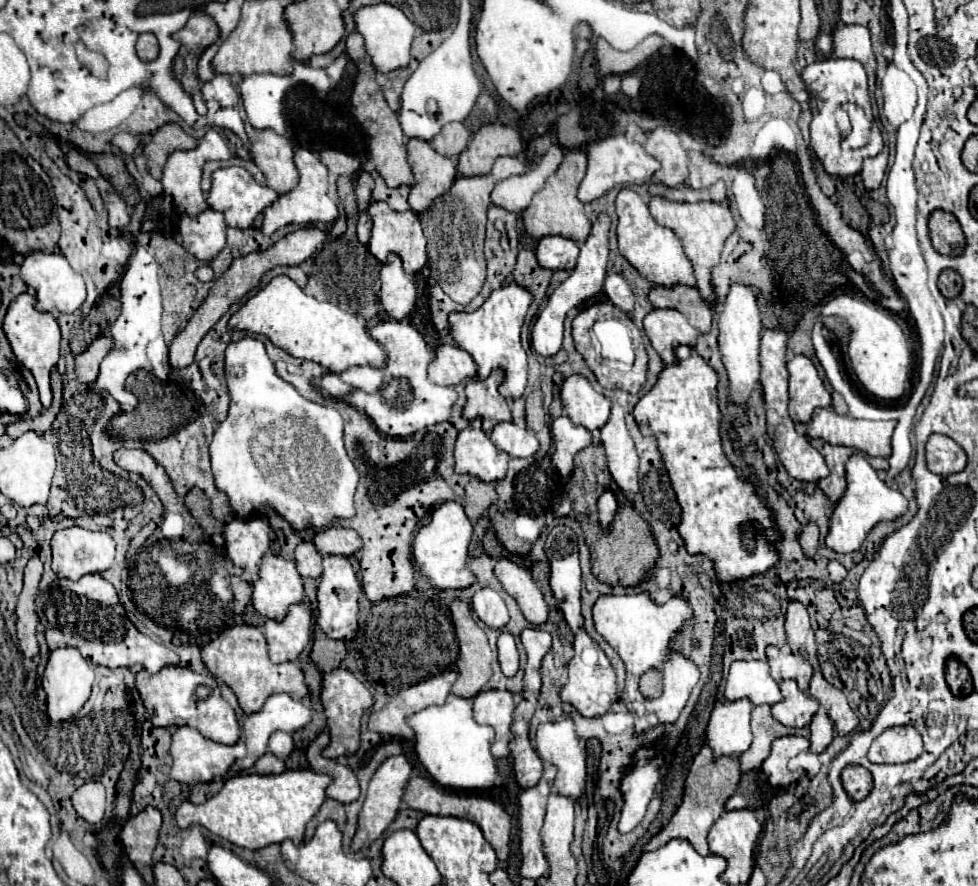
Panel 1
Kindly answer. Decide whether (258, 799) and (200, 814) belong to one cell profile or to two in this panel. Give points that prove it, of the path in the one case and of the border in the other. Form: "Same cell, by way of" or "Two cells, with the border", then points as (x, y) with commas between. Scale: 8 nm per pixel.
Same cell, by way of (228, 804)

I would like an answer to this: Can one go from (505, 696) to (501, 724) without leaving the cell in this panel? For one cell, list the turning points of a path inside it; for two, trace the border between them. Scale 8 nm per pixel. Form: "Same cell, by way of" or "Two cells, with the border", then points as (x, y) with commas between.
Same cell, by way of (503, 710)

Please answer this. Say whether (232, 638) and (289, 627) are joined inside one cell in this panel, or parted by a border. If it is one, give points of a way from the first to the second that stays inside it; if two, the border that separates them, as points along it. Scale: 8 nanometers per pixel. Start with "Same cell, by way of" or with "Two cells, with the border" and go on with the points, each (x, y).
Two cells, with the border (261, 627), (267, 642), (268, 656), (273, 663), (279, 664), (287, 661), (298, 662)

